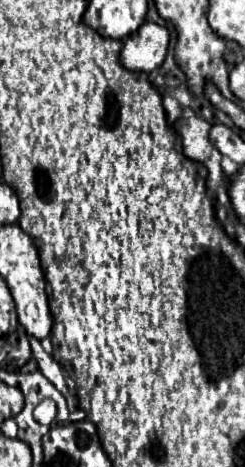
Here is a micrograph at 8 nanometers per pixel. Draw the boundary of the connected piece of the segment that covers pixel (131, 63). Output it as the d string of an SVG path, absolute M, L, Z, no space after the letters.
M145 23L123 41L121 63L125 63L125 67L129 67L131 71L151 73L153 69L163 65L169 41L171 33L167 31L167 27L157 23Z

